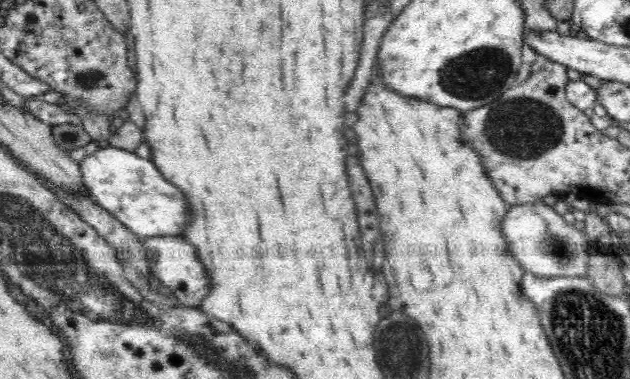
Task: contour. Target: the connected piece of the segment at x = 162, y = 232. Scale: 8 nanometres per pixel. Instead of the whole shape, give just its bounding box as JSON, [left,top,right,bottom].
[82,145,192,239]

